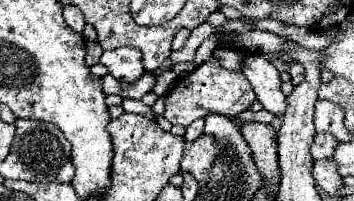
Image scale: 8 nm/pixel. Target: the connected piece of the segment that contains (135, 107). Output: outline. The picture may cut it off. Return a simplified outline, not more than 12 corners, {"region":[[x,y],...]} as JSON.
{"region":[[123,99],[125,111],[153,117],[151,107],[135,99]]}

